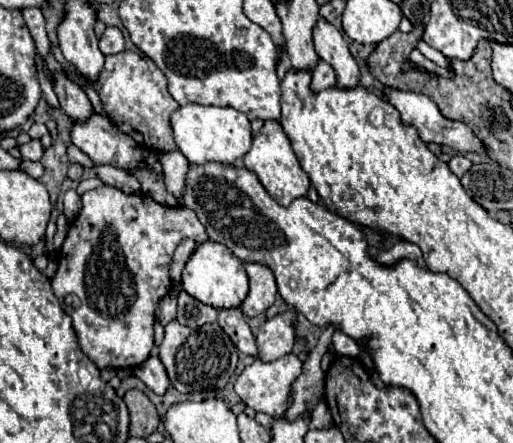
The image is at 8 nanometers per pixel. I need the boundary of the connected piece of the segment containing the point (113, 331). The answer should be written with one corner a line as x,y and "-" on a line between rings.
102,185
82,195
82,211
72,223
62,245
58,271
52,279
52,291
60,307
72,317
80,349
98,369
134,369
144,363
154,345
154,311
158,301
170,291
170,261
176,245
192,237
196,243
208,241
204,225
186,207
164,207
152,197
126,195
116,187

